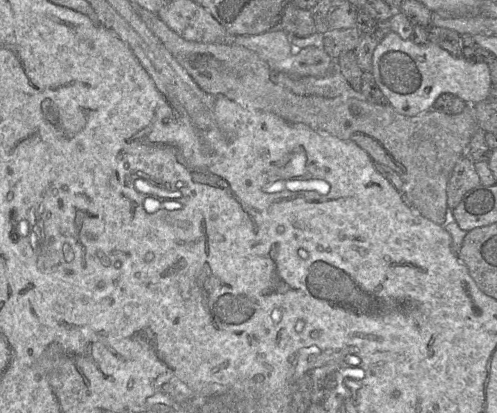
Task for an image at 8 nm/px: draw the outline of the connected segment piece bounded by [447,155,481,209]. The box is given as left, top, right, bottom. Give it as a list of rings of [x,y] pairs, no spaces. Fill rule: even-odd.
[[[464,155],[456,164],[447,185],[447,205],[454,209],[469,190],[481,185],[475,163]]]

